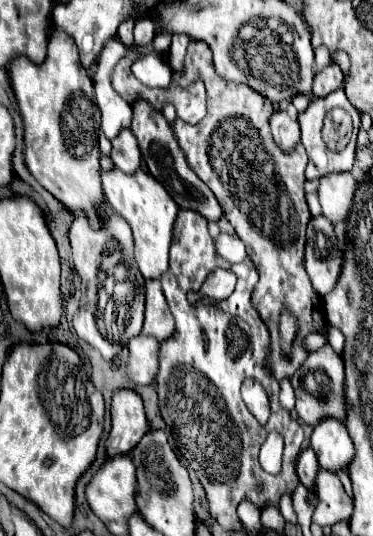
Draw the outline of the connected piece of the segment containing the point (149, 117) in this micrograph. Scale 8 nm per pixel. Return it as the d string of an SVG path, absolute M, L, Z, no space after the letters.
M136 100L136 104L132 104L132 110L134 110L134 116L132 116L132 126L130 128L132 128L132 132L134 132L136 140L138 140L142 158L146 160L150 174L168 190L168 194L174 198L174 202L180 208L196 210L206 220L218 220L222 216L220 204L216 202L216 198L210 192L210 188L186 164L186 158L184 158L180 146L176 144L172 128L166 122L166 118L162 116L162 112L152 108L146 100Z

